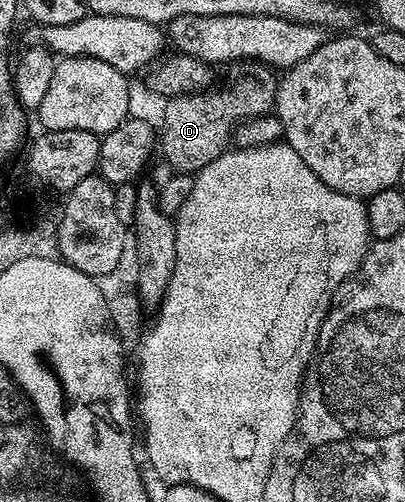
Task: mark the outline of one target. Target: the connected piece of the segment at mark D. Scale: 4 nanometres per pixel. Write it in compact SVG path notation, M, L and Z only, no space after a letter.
M240 62L230 65L223 88L194 92L187 96L172 96L161 121L157 148L167 159L172 173L197 174L222 152L228 151L229 137L240 120L266 116L274 109L275 92L279 89L276 73L266 64Z

